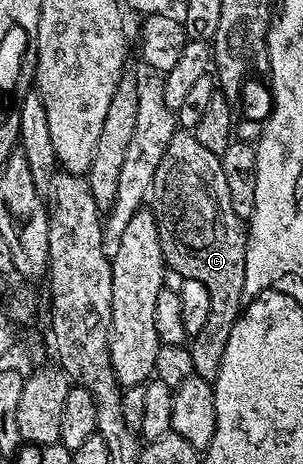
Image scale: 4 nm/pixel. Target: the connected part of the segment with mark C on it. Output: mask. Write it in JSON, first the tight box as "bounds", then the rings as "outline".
{"bounds":[149,130,247,381],"outline":[[[176,130],[174,137],[169,141],[169,149],[165,149],[165,157],[161,157],[161,165],[157,165],[157,173],[153,173],[153,185],[149,192],[149,210],[155,215],[157,221],[157,233],[161,237],[161,251],[163,260],[166,261],[168,268],[172,272],[180,271],[183,279],[192,279],[193,281],[201,281],[201,285],[205,285],[205,289],[209,289],[209,317],[205,321],[205,326],[201,328],[201,333],[190,336],[189,348],[192,355],[192,369],[194,374],[201,378],[214,381],[217,373],[221,369],[221,357],[225,357],[225,345],[229,342],[229,333],[233,333],[233,325],[237,321],[241,308],[244,306],[243,290],[245,289],[245,253],[247,252],[247,231],[245,230],[244,220],[237,217],[237,213],[233,213],[233,205],[229,201],[229,184],[225,181],[225,172],[221,169],[221,161],[219,156],[209,153],[209,149],[205,149],[205,145],[201,145],[201,141],[197,141],[197,137],[190,130]]]}

